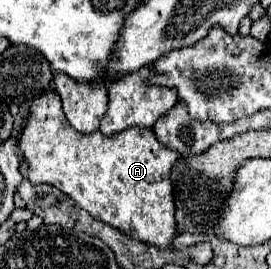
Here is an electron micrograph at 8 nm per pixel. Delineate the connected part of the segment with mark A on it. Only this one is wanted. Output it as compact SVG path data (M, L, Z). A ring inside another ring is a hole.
M46 91L30 105L30 115L24 121L20 135L20 149L24 153L24 159L28 161L28 179L32 183L50 183L58 187L92 217L158 249L168 249L172 245L172 239L178 235L174 221L174 187L170 185L170 169L180 155L158 143L152 129L130 127L114 137L104 137L100 131L82 135L74 131L66 121L58 93Z

